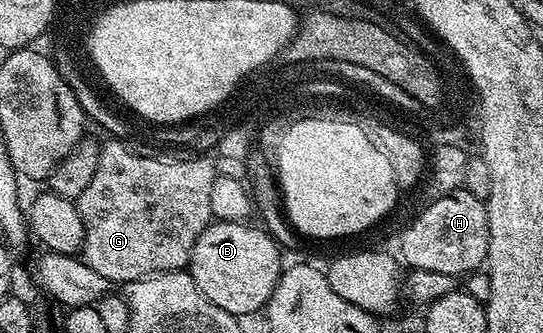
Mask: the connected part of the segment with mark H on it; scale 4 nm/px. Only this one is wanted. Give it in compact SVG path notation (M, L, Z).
M470 192L456 194L437 202L411 231L408 230L404 239L403 265L414 270L467 276L487 263L489 244L488 214L484 202L478 196L470 196Z

